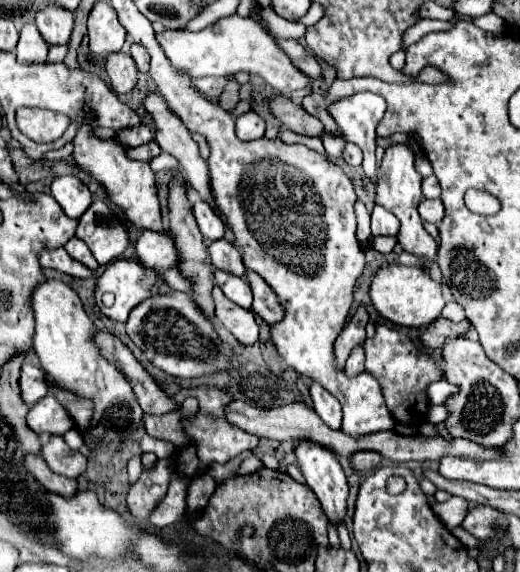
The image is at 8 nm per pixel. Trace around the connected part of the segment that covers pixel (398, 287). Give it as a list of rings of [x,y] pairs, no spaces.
[[[387,264],[387,266],[379,268],[371,280],[369,296],[371,296],[373,308],[377,310],[377,314],[381,318],[385,318],[393,324],[399,324],[399,326],[413,326],[413,328],[431,324],[445,306],[439,284],[433,282],[431,276],[419,266]]]

